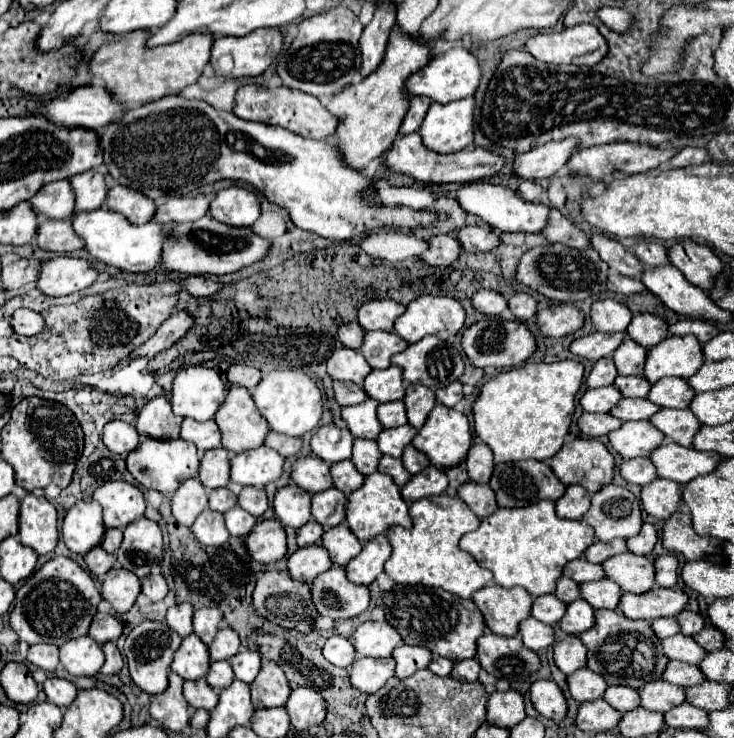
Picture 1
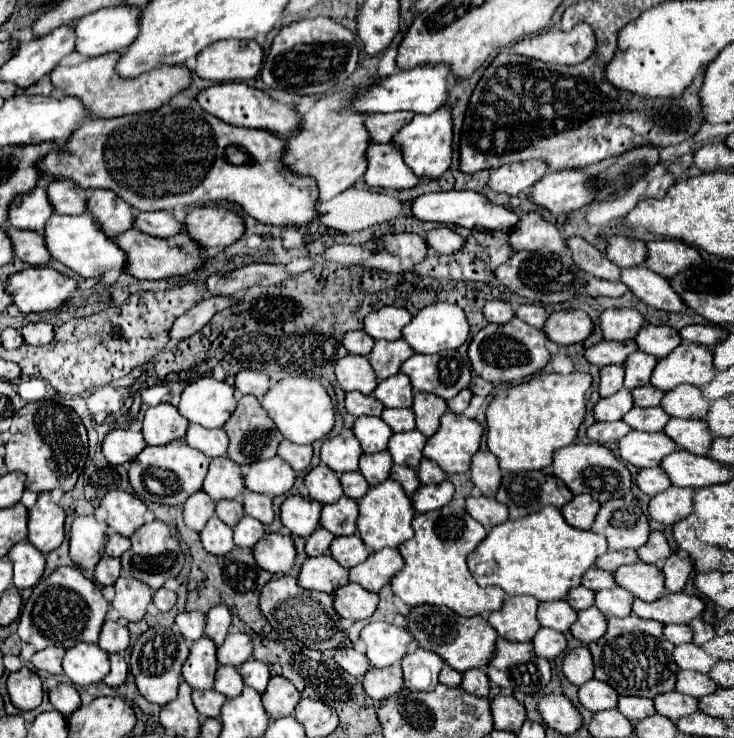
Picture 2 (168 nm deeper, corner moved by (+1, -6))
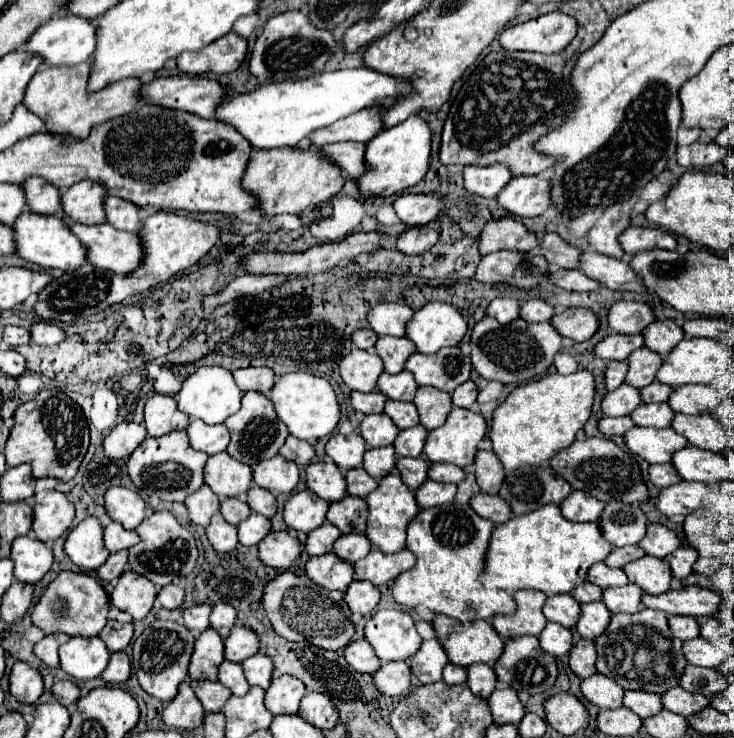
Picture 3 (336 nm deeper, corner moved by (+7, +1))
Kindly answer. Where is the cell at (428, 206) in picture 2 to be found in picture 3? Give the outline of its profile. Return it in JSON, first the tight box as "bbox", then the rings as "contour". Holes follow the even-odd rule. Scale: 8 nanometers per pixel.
{"bbox":[393,193,441,227],"contour":[[[433,193],[429,195],[399,195],[393,201],[393,209],[401,223],[407,227],[423,227],[433,221],[441,211],[441,199]]]}

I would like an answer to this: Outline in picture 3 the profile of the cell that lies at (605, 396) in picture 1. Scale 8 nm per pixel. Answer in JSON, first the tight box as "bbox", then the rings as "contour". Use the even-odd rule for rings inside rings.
{"bbox":[601,383,641,417],"contour":[[[623,383],[619,389],[611,391],[601,407],[603,407],[603,413],[607,417],[623,417],[623,415],[629,415],[633,409],[637,409],[641,405],[641,397],[639,397],[639,389]]]}

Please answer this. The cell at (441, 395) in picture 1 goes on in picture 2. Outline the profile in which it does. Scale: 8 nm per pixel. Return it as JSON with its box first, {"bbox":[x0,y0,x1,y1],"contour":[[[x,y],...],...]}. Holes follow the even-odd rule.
{"bbox":[447,388,471,414],"contour":[[[463,388],[457,396],[453,396],[451,400],[447,400],[447,408],[451,412],[455,412],[455,414],[461,414],[467,408],[469,400],[471,400],[471,390],[469,388]]]}

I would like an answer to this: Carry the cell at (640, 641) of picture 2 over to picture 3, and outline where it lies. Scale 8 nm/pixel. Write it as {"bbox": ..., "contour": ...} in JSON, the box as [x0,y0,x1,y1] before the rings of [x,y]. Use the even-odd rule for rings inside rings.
{"bbox":[595,609,687,695],"contour":[[[641,609],[639,613],[615,613],[611,617],[607,631],[595,639],[597,671],[611,677],[613,681],[617,681],[623,689],[637,689],[637,691],[649,691],[649,693],[663,695],[667,689],[673,689],[679,685],[679,679],[681,679],[683,669],[687,665],[681,645],[683,643],[677,637],[673,637],[673,633],[667,625],[667,615],[663,611]]]}

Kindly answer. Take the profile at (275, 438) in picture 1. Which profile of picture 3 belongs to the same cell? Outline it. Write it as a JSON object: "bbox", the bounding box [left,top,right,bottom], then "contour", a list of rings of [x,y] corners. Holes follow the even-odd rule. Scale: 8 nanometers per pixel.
{"bbox":[281,435,315,465],"contour":[[[289,435],[285,445],[281,447],[281,455],[295,461],[297,465],[307,465],[315,457],[315,449],[309,441],[303,441],[303,439],[297,439],[297,437]]]}

